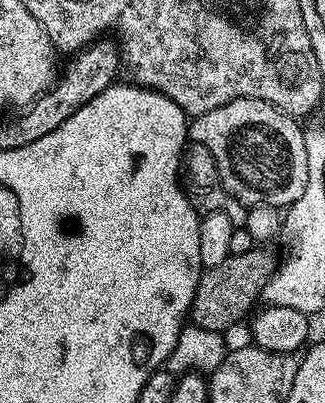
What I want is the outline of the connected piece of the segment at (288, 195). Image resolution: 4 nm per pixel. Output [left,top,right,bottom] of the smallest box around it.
[189,99,307,209]

